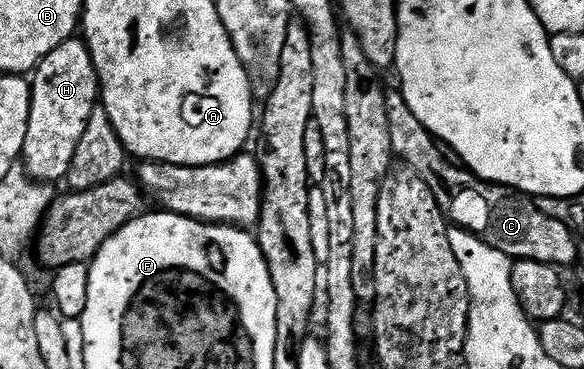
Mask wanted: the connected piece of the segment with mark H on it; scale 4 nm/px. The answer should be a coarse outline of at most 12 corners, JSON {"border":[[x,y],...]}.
{"border":[[85,42],[38,62],[20,159],[31,179],[69,176],[100,103]]}

